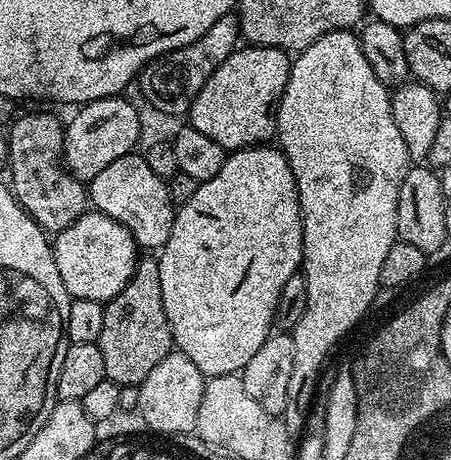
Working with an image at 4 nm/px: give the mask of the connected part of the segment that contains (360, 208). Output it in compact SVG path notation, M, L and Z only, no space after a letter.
M352 29L336 30L330 34L325 34L292 59L287 88L283 92L281 103L277 109L275 138L279 143L279 149L285 153L285 159L291 164L291 172L295 176L295 184L299 192L299 204L301 205L301 227L303 228L301 266L307 284L307 308L303 308L303 317L299 319L299 324L295 324L295 328L291 332L295 344L295 353L293 367L291 368L291 381L287 383L287 404L283 415L283 421L285 421L287 429L301 432L304 431L305 421L309 419L311 408L318 397L317 377L321 374L321 365L324 364L325 357L332 352L333 345L368 312L373 297L376 296L377 290L379 291L381 286L379 268L383 268L383 259L386 258L387 252L391 252L393 243L398 241L397 205L399 204L399 188L403 188L403 176L407 176L411 165L407 156L407 144L403 144L403 136L399 133L399 127L395 125L395 116L391 112L390 87L384 86L379 80L379 76L375 76L375 72L371 72L371 64L367 64L367 56L363 56L360 37Z

